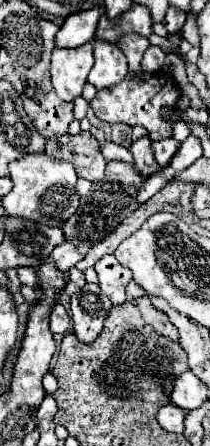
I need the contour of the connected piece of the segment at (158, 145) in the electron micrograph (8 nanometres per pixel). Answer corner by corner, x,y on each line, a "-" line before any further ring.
161,139
161,141
153,141
153,151
155,151
155,159
161,167
167,167
171,157
177,153
179,143
175,139

